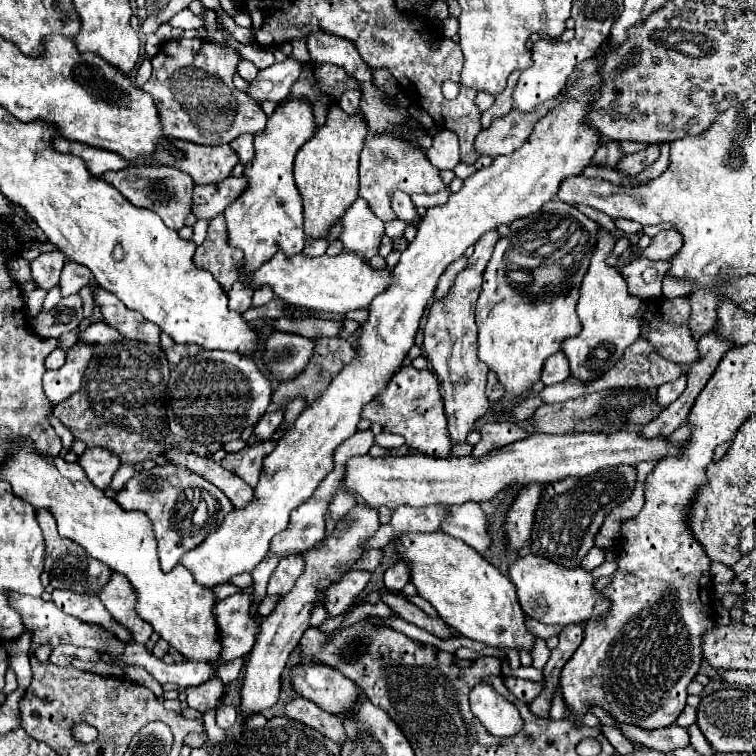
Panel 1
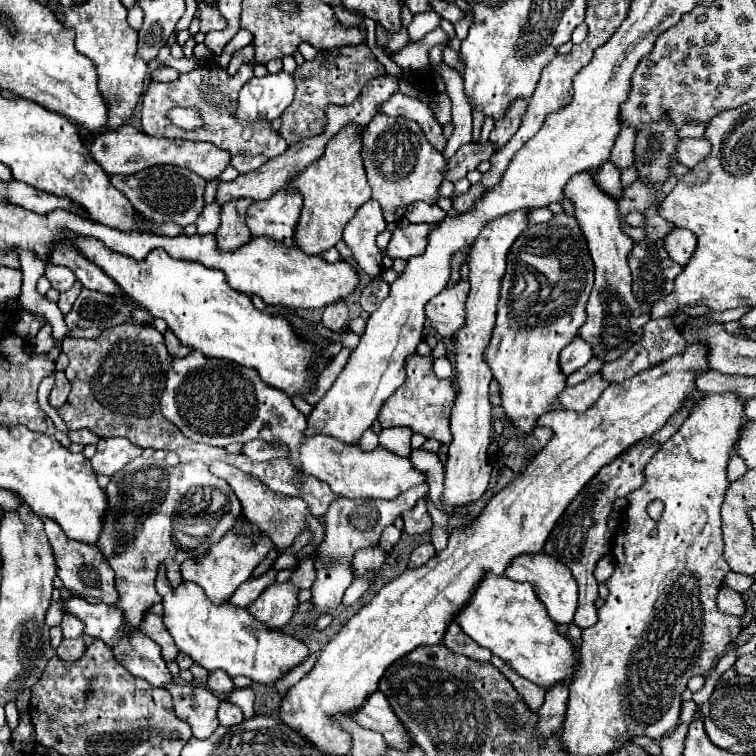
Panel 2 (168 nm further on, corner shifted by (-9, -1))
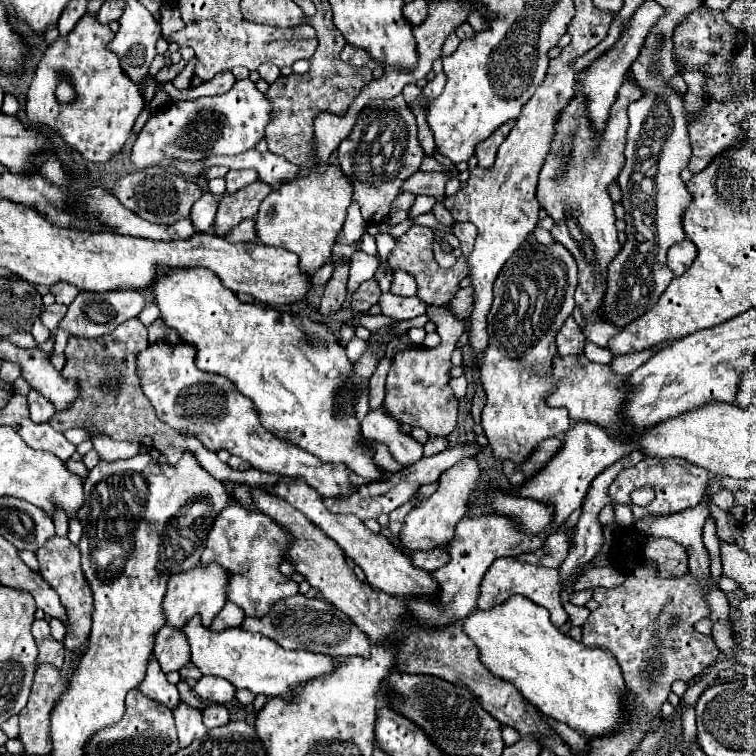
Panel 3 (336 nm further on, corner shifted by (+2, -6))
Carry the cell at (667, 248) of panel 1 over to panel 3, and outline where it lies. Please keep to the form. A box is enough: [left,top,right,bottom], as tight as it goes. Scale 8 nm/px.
[667,240,697,276]

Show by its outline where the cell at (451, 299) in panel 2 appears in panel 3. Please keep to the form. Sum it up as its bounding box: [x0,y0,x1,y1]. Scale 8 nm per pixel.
[385,306,465,436]

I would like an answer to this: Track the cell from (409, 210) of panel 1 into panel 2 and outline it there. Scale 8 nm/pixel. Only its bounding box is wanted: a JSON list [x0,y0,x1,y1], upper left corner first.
[406,201,446,223]

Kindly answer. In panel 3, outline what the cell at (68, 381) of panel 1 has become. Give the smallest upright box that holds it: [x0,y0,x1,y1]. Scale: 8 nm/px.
[27,390,55,424]

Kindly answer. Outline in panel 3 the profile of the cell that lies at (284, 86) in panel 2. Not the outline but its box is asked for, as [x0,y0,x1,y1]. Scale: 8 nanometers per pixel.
[131,80,269,170]

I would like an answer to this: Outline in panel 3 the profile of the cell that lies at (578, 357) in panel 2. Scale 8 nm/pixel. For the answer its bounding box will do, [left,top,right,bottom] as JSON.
[557,316,585,356]

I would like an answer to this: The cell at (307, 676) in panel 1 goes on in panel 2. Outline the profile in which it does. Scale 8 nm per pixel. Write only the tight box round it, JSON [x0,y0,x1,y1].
[350,691,412,749]

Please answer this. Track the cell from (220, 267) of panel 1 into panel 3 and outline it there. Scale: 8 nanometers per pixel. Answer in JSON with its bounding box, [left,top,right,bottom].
[215,182,273,236]

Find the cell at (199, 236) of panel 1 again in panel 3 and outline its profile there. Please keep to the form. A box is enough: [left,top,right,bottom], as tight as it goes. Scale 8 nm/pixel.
[191,192,217,232]

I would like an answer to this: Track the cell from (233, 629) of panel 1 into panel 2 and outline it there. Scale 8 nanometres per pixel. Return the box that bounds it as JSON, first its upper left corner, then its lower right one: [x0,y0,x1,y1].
[246,581,298,629]

